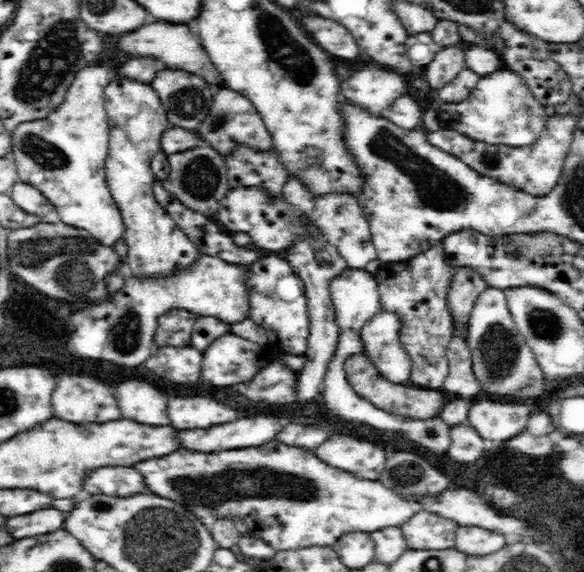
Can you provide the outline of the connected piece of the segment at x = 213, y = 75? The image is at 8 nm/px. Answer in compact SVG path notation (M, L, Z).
M153 23L153 25L143 25L137 31L123 35L115 41L117 51L121 51L127 57L148 57L153 61L160 61L164 69L181 69L188 73L197 74L203 77L213 87L225 87L220 73L216 69L210 57L201 46L199 38L194 29L183 27L183 25L169 25L169 23Z

